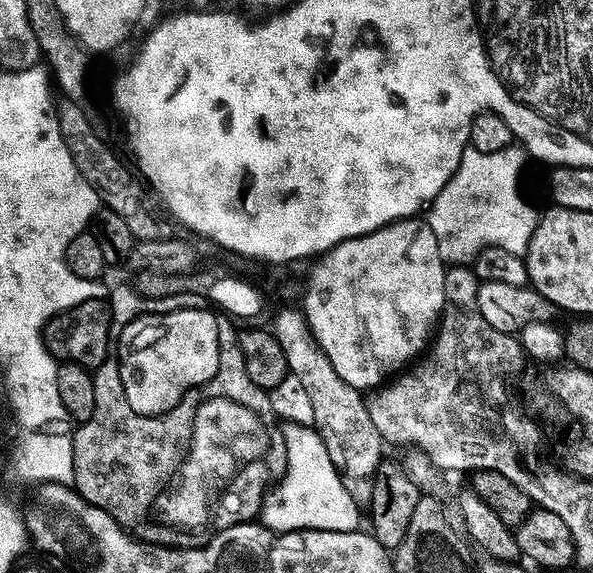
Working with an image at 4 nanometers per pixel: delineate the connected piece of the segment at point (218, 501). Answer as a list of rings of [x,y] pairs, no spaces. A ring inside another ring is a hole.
[[[237,456],[237,466],[227,478],[225,474],[209,474],[209,478],[205,478],[205,484],[203,484],[205,494],[201,494],[201,512],[205,512],[205,518],[199,524],[185,525],[177,520],[155,520],[148,526],[144,537],[153,544],[173,548],[192,548],[207,545],[214,534],[237,526],[241,522],[253,522],[260,515],[265,504],[267,491],[270,489],[269,481],[273,478],[273,470],[269,467],[271,464],[269,458],[259,458],[257,462],[251,462],[241,472],[243,462],[245,462],[243,456]],[[207,530],[213,534],[203,534]]]

